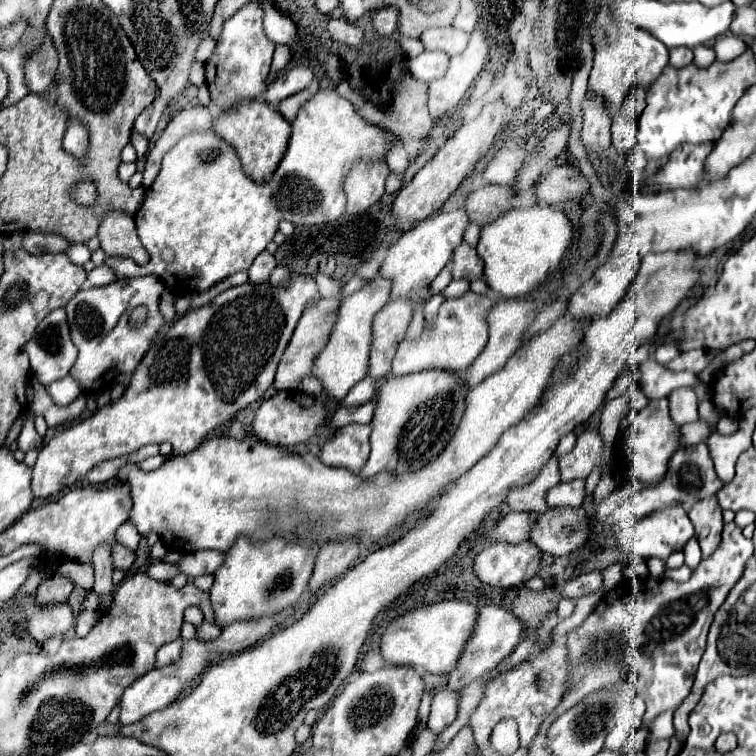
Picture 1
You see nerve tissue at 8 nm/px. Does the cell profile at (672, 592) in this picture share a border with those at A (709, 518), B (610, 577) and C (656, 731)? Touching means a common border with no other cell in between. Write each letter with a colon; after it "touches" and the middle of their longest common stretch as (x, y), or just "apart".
A: touches (717, 546)
B: touches (618, 583)
C: touches (658, 715)

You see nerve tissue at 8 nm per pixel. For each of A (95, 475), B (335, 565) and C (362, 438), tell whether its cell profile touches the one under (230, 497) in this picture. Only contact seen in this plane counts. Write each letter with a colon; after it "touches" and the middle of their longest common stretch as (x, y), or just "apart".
A: touches (122, 467)
B: touches (342, 541)
C: touches (341, 467)

